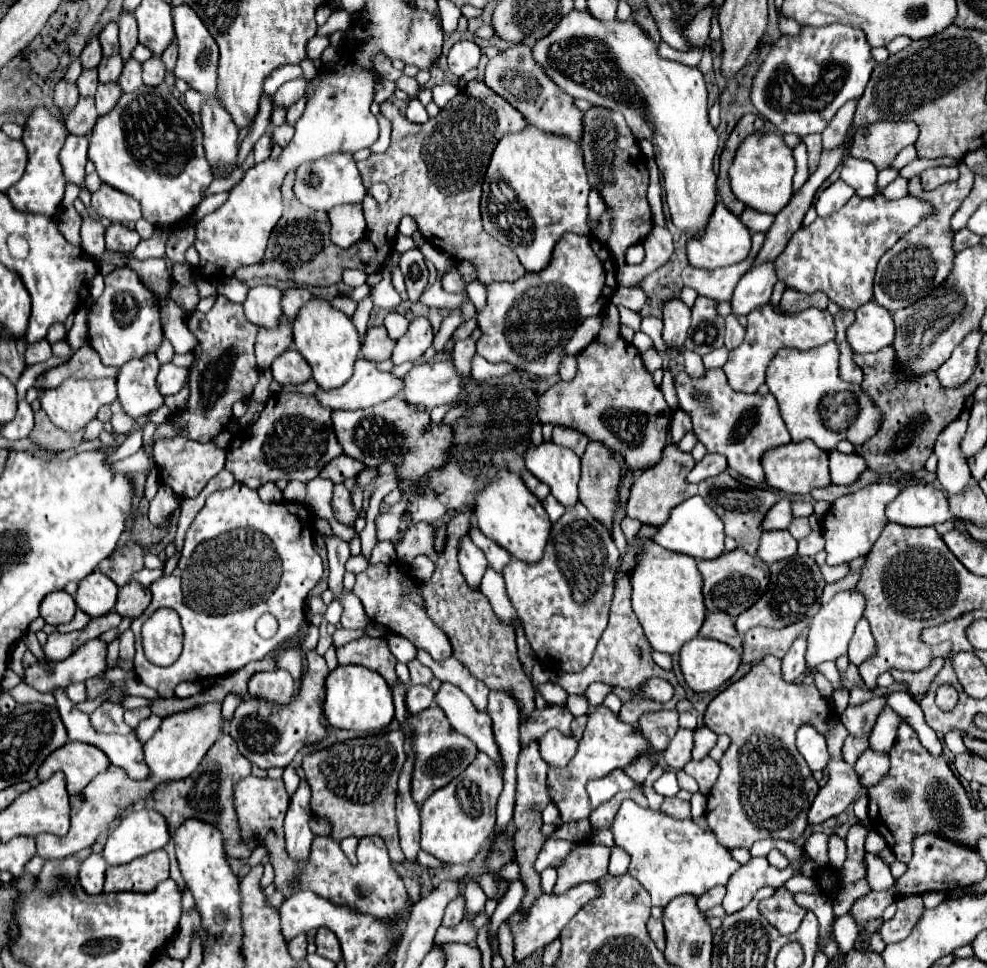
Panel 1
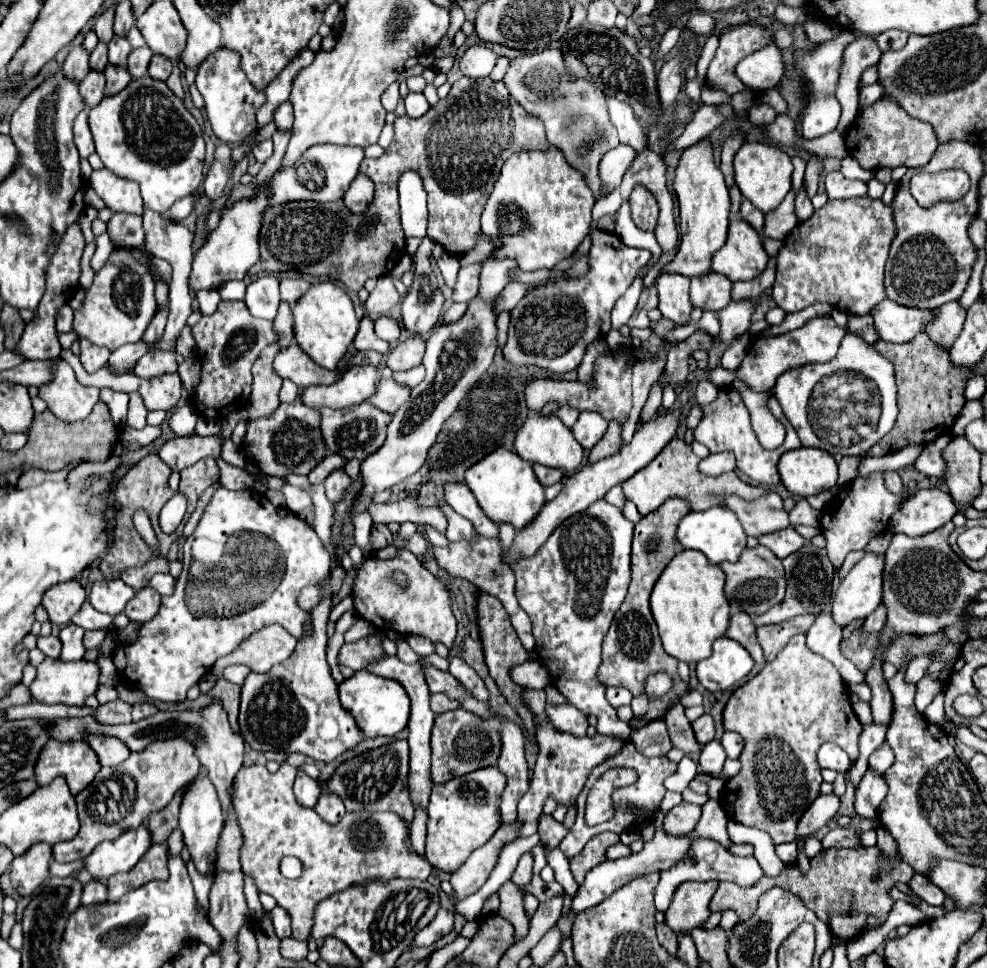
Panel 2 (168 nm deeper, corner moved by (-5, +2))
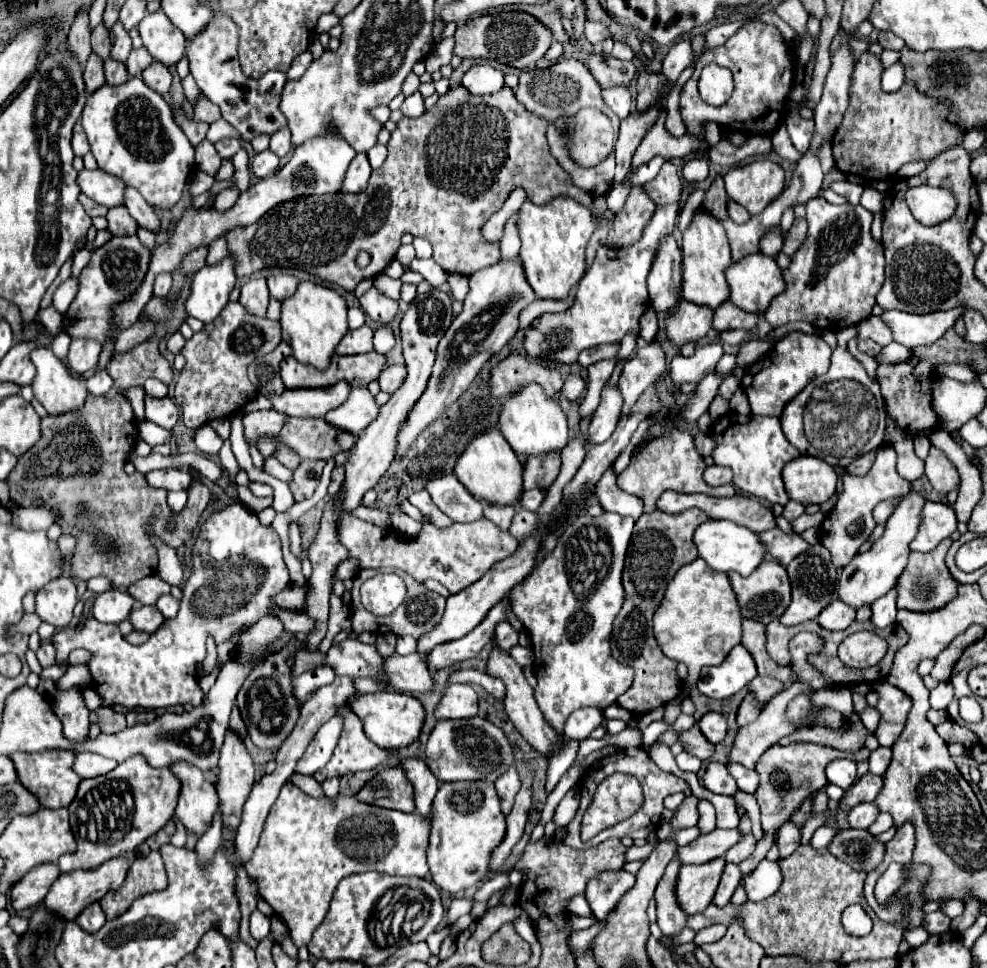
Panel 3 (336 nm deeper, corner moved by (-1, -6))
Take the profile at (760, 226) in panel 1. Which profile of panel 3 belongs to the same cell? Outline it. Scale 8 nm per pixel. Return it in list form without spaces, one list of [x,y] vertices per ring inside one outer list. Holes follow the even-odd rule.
[[[728,200],[728,212],[730,212],[730,218],[736,222],[736,224],[744,224],[746,220],[750,220],[750,214],[736,202]]]

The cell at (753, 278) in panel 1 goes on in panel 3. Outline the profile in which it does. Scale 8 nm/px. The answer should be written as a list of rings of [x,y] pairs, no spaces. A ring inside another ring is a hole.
[[[720,344],[698,346],[690,358],[680,358],[680,354],[678,354],[678,356],[674,356],[674,360],[670,364],[670,378],[676,384],[700,382],[710,372],[714,372],[722,354],[724,354],[724,348]]]

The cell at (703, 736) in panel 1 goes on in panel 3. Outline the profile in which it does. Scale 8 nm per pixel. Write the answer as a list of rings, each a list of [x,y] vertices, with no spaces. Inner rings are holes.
[[[710,762],[706,766],[706,774],[704,774],[704,786],[714,792],[714,794],[726,794],[726,796],[734,796],[738,792],[738,786],[734,782],[734,778],[728,774],[726,766],[720,762]]]

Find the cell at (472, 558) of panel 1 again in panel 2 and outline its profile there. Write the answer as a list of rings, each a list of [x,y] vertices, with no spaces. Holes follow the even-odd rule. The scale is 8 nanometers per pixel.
[[[440,504],[440,510],[446,514],[446,518],[448,518],[448,526],[446,526],[446,538],[450,540],[450,542],[454,542],[454,540],[468,540],[470,536],[476,536],[476,532],[474,532],[474,526],[470,524],[470,520],[466,520],[464,516],[460,516],[460,514],[456,514],[448,504]]]

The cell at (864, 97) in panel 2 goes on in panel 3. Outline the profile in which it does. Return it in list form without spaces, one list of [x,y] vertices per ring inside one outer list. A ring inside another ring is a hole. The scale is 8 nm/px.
[[[892,64],[882,74],[882,90],[896,92],[904,84],[904,68],[900,64]]]

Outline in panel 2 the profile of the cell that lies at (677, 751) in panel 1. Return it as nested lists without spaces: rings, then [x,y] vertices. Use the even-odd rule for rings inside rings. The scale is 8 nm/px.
[[[710,714],[700,716],[696,722],[692,722],[692,726],[694,726],[694,734],[700,744],[708,744],[710,740],[714,740],[716,728],[714,728],[714,718]]]

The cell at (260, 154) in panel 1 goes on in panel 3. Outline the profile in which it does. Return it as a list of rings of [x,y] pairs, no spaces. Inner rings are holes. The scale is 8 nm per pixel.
[[[264,150],[264,152],[256,154],[256,156],[252,158],[252,162],[250,162],[250,170],[252,170],[258,178],[264,178],[264,176],[274,174],[274,172],[278,170],[278,166],[280,166],[280,158],[274,156],[274,152],[270,152],[270,150]]]

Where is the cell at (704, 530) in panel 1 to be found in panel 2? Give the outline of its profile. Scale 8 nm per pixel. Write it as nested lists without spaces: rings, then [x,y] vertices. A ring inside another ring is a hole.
[[[712,506],[704,512],[690,512],[678,524],[678,540],[682,542],[682,546],[704,552],[712,564],[720,564],[724,560],[738,562],[742,550],[746,548],[746,538],[748,536],[744,532],[740,520],[734,516],[734,512],[730,512],[728,508],[722,508],[722,506]]]

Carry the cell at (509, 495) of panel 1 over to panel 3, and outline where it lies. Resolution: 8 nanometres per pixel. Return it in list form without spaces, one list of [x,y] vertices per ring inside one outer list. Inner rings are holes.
[[[492,428],[490,432],[484,432],[482,436],[474,438],[466,452],[458,458],[454,468],[456,478],[466,486],[466,490],[472,496],[478,496],[478,500],[486,504],[514,504],[514,508],[520,508],[522,500],[522,464],[518,456],[514,456],[514,450],[504,440],[498,428]]]

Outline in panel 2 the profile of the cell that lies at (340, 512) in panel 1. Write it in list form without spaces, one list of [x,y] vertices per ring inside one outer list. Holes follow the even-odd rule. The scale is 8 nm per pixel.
[[[342,468],[328,474],[328,478],[324,480],[324,486],[326,486],[326,496],[332,504],[340,500],[342,492],[346,492],[346,484],[350,484],[350,476]]]

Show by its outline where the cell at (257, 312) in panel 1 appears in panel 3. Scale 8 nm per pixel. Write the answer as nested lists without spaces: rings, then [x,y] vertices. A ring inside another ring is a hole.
[[[254,276],[240,290],[240,304],[246,312],[254,316],[266,316],[266,308],[270,304],[270,292],[266,288],[266,278]]]

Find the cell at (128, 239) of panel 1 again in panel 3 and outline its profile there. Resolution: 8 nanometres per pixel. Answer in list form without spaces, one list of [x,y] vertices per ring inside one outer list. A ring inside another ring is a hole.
[[[126,206],[110,208],[106,220],[112,236],[134,236],[138,232],[138,222],[130,216],[130,212],[126,212]]]

